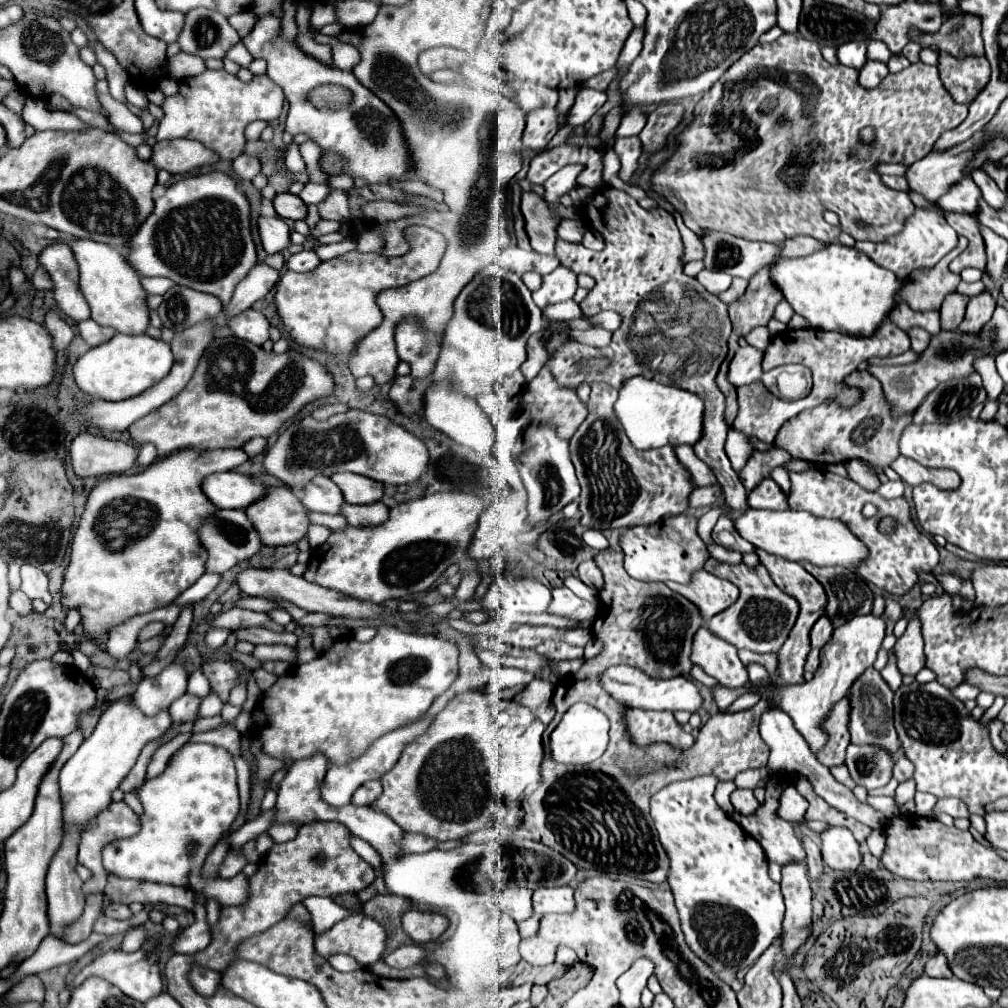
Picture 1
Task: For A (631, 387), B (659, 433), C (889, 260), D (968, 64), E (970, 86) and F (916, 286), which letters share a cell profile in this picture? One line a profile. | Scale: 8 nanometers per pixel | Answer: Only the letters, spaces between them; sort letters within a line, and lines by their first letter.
A B
C
D E
F

